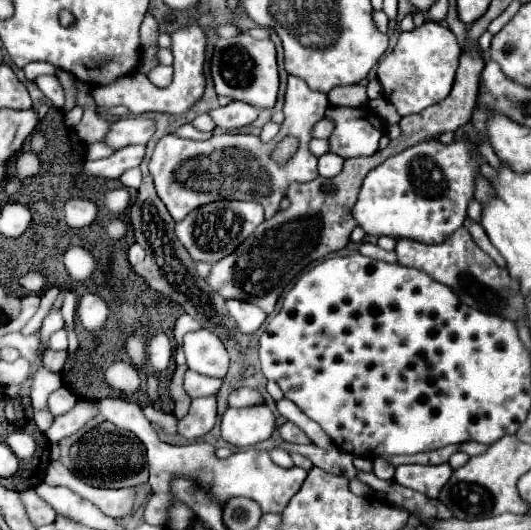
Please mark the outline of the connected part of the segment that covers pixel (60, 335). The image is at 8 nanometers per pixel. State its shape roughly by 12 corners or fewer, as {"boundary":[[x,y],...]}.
{"boundary":[[64,329],[50,337],[50,349],[68,349],[68,337]]}

